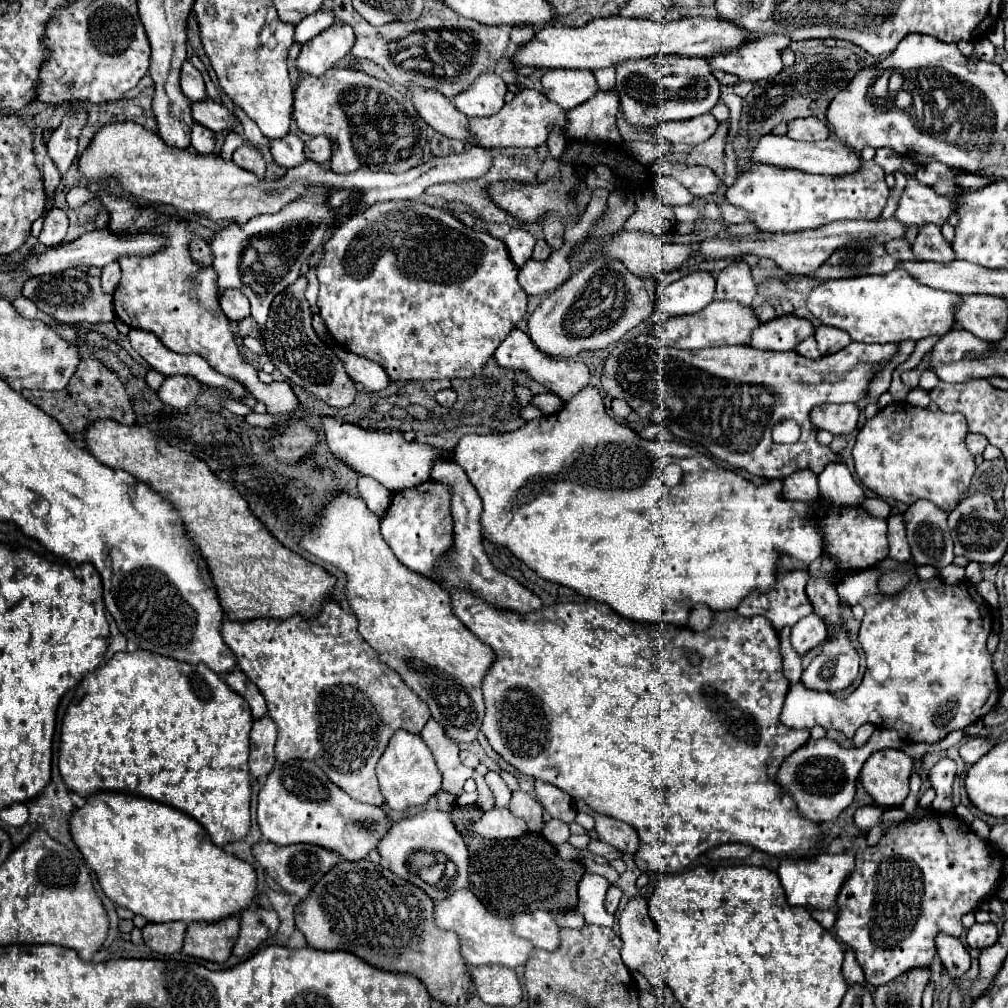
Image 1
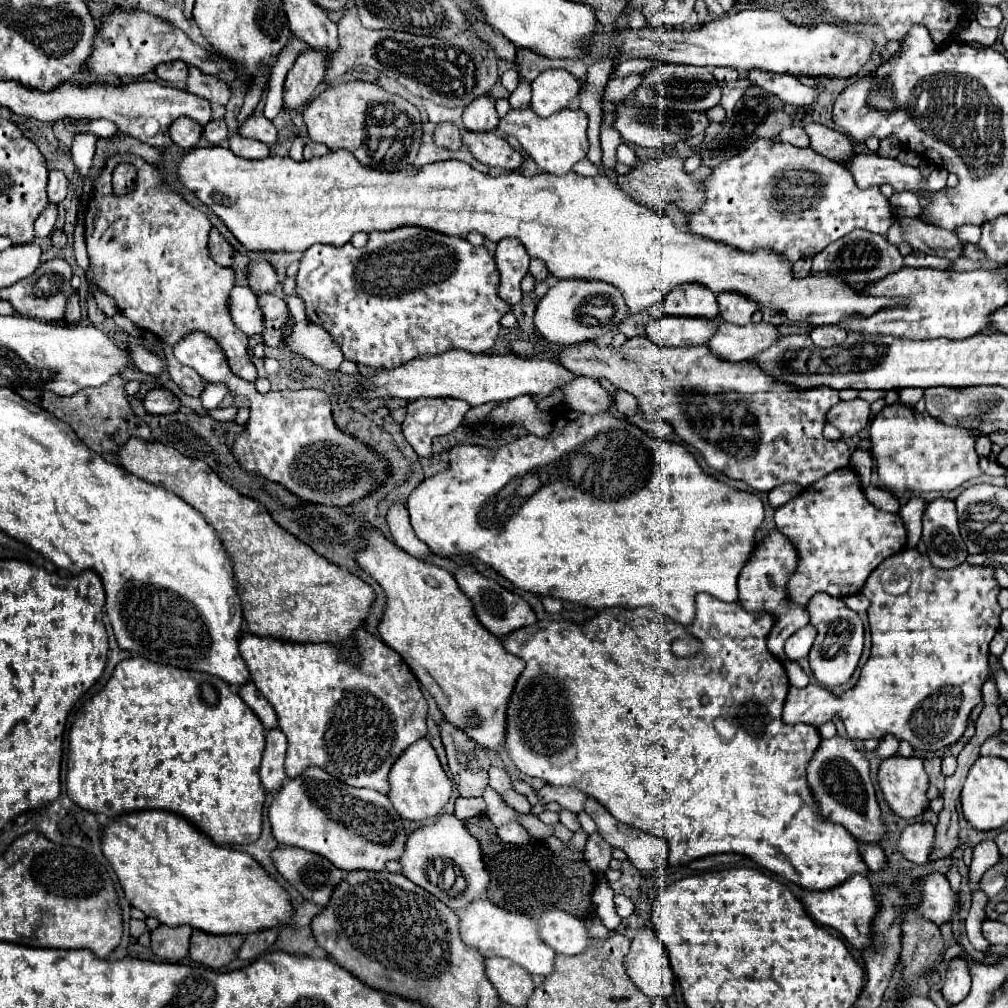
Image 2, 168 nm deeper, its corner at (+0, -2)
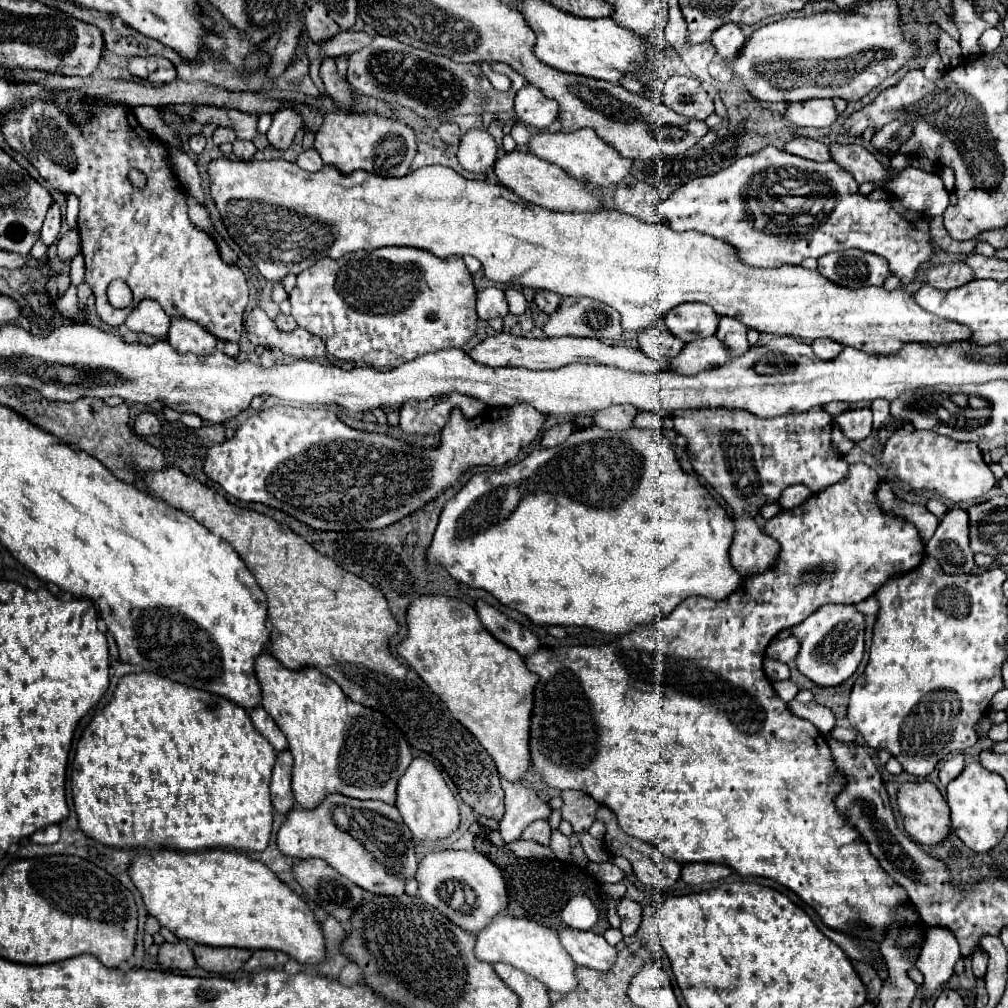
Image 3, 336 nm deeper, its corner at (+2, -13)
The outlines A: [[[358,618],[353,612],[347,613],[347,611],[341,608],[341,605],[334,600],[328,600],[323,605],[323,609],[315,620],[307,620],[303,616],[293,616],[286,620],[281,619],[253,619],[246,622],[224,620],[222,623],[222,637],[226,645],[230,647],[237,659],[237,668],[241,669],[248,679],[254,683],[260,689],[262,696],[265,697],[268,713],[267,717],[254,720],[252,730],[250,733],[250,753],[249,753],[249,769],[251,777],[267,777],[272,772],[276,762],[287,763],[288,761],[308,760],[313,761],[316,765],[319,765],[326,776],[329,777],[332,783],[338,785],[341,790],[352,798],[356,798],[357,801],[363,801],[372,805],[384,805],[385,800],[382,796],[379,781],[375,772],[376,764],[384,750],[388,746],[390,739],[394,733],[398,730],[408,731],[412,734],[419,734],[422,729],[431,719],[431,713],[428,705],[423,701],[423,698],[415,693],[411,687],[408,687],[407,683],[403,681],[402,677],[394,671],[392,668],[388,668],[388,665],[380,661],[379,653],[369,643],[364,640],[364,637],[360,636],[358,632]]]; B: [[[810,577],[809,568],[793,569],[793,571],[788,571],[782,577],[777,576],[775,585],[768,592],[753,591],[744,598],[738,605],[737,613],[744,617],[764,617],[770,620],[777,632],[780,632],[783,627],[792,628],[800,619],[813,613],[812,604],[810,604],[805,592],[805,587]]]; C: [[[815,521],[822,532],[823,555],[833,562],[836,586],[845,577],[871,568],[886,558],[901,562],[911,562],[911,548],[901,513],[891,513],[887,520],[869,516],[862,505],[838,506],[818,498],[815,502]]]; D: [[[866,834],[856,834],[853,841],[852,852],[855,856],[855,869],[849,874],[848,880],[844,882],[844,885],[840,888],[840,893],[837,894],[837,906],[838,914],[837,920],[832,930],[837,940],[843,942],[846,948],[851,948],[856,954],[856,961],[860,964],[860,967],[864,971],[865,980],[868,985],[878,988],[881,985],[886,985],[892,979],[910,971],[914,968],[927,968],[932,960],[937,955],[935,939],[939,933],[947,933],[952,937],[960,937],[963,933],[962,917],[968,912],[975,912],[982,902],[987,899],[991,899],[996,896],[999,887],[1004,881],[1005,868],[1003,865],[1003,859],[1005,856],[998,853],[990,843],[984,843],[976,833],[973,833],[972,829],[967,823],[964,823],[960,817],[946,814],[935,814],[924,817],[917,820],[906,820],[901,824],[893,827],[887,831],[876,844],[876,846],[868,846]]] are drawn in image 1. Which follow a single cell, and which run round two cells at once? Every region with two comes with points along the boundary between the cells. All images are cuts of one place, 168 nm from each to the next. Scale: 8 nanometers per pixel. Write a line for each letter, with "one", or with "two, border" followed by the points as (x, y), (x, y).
A: two, border (267, 715), (277, 728), (274, 746), (274, 756), (277, 761)
B: one
C: two, border (887, 520), (886, 535), (889, 557)
D: one

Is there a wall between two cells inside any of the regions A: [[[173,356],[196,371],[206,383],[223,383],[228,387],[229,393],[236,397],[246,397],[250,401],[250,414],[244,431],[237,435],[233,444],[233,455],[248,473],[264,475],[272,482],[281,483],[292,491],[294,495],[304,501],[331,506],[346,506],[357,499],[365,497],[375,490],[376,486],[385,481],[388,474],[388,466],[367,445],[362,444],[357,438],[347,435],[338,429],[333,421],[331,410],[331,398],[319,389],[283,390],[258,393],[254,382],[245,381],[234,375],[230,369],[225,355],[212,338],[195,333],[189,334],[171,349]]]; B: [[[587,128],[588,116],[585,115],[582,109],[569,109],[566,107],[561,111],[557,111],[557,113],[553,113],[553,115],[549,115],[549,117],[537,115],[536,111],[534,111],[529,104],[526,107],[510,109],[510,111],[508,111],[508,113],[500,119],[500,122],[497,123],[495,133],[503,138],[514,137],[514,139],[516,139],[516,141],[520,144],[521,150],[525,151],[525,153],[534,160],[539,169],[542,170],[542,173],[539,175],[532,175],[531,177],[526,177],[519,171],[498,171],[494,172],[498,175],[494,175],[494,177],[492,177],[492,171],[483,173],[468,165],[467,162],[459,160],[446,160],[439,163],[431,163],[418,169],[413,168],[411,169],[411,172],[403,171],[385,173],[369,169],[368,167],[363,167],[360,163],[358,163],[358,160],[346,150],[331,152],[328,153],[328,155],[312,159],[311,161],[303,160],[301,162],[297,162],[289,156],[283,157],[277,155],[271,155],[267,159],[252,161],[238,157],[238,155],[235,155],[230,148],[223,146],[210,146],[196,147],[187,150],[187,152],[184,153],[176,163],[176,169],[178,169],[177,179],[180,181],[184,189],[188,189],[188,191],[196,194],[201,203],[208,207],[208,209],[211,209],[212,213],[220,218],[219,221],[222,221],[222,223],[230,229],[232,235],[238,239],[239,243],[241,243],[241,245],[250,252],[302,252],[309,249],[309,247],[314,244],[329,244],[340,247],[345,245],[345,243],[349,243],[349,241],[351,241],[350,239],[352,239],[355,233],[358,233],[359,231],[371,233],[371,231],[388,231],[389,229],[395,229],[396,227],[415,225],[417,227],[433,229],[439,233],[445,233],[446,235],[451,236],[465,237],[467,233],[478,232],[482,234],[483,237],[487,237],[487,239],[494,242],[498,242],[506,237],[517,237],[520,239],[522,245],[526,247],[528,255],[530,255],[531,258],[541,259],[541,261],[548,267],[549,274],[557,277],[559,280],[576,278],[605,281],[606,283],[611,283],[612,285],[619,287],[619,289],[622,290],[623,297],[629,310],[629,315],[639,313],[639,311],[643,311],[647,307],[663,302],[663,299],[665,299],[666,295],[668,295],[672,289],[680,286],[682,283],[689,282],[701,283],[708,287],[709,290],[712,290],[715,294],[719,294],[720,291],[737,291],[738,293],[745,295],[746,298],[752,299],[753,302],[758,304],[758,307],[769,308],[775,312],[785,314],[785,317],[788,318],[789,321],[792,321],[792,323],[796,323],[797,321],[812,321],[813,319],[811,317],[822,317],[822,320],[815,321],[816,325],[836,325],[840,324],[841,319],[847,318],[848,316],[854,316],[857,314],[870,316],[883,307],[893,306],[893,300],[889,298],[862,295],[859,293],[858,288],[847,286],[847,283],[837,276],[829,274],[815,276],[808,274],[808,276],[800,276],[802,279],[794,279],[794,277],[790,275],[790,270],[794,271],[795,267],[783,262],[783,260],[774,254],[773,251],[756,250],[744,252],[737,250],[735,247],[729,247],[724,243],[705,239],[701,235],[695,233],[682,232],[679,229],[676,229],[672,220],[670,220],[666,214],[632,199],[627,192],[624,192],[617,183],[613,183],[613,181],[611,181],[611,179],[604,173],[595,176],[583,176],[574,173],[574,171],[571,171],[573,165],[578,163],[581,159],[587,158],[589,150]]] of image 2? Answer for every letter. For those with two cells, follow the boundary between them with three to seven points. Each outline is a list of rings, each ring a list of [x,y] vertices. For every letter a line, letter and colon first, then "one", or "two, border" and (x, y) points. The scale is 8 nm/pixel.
A: one
B: two, border (570, 170), (561, 175), (547, 171), (542, 172)

